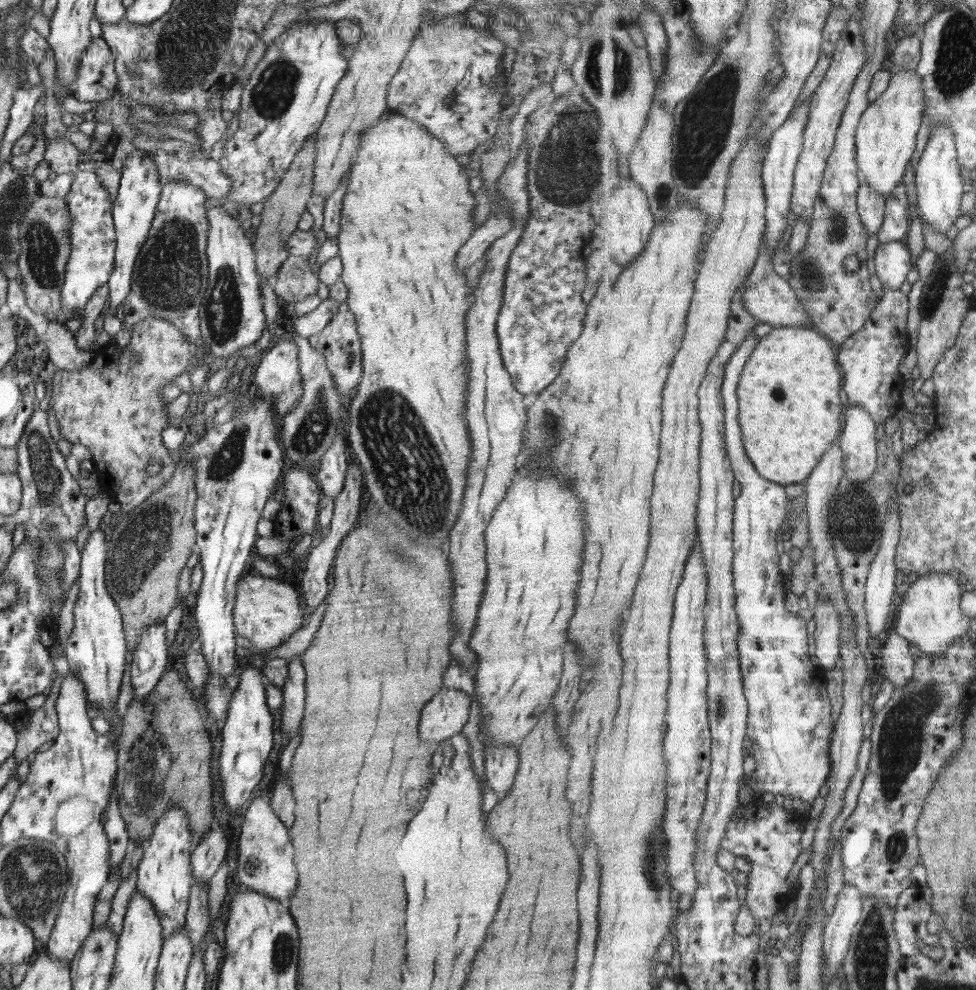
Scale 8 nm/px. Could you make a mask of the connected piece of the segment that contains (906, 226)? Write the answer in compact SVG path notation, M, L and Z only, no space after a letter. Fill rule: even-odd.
M900 183L896 192L888 197L886 223L878 234L879 240L881 243L906 241L910 236L910 230L912 230L912 222L914 222L908 186L905 183Z

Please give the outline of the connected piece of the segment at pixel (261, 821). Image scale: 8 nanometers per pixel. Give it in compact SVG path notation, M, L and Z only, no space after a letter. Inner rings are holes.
M270 792L254 797L246 812L238 838L238 879L242 887L268 895L285 908L290 905L290 895L297 887L295 846L290 841L289 828L276 816L270 805Z

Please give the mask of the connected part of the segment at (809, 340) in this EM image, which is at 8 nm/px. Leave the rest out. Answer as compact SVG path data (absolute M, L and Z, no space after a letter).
M775 327L756 347L740 383L741 424L748 452L766 478L784 485L806 483L835 441L840 440L849 406L838 351L839 346L815 327Z

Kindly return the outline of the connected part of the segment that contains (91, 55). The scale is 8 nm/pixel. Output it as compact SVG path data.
M93 38L80 58L74 96L80 102L98 102L112 97L118 86L115 58L103 38Z

